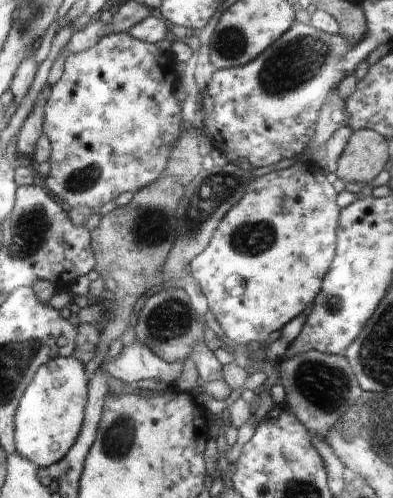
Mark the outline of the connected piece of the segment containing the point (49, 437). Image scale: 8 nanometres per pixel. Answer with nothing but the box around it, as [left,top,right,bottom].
[16,357,90,468]

